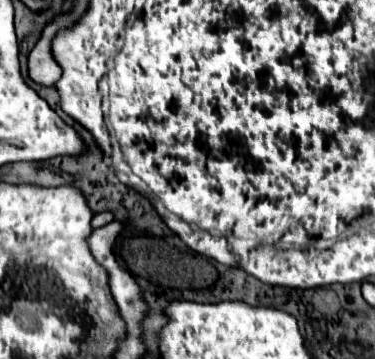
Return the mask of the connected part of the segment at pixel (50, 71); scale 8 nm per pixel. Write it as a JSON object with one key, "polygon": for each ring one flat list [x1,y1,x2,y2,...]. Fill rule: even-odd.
{"polygon":[[49,24,29,54,29,76,43,86,53,86,61,78,61,66,51,52,51,42,57,32,59,24]]}

